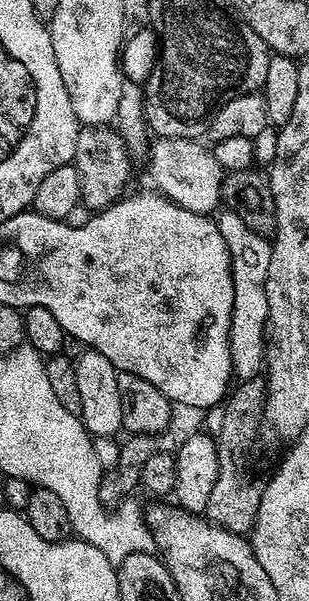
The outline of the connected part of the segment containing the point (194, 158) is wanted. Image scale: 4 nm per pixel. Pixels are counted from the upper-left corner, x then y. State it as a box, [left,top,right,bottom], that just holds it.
[146,137,226,215]

